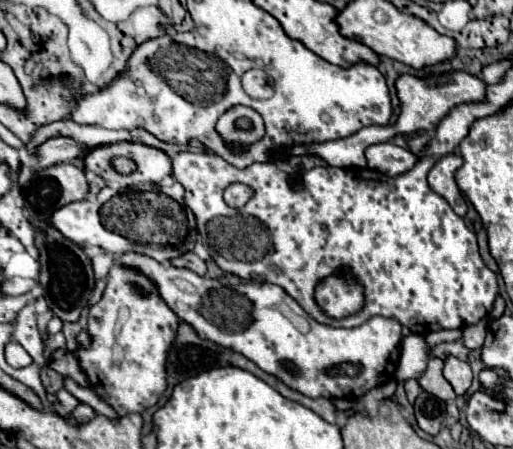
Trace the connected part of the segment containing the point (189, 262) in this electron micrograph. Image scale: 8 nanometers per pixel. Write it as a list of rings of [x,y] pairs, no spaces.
[[[189,251],[187,255],[181,255],[181,257],[177,257],[177,259],[173,259],[171,263],[173,263],[175,267],[191,269],[191,271],[193,271],[193,273],[197,273],[197,275],[205,275],[205,271],[207,271],[205,261],[201,261],[193,251]]]

